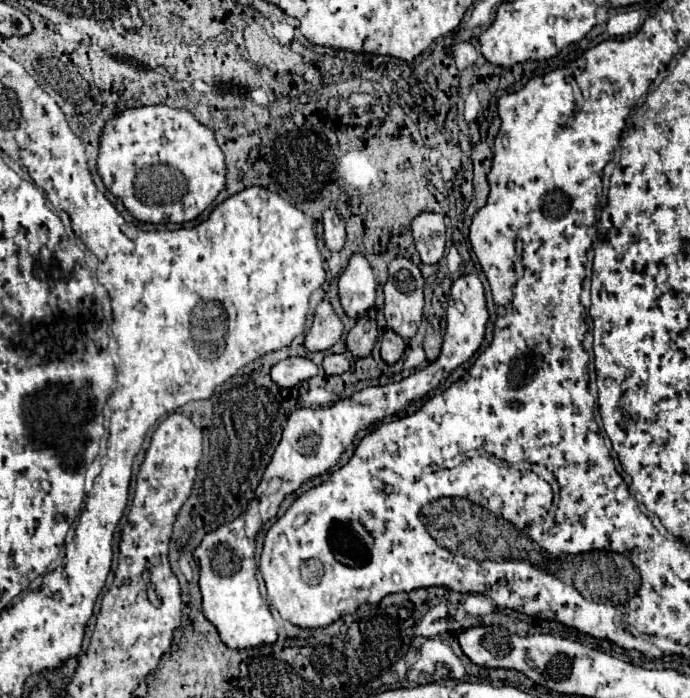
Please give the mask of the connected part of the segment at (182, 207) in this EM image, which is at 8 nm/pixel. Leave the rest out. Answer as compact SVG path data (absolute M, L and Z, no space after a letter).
M162 104L124 110L106 122L100 136L98 174L104 186L122 200L136 220L148 224L184 224L198 218L216 200L226 182L226 164L210 128L196 122L188 110L174 110Z

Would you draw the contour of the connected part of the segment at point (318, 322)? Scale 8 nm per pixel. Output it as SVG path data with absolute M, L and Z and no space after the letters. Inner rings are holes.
M324 300L314 312L314 322L312 322L310 332L306 334L304 348L308 352L324 352L340 340L342 332L344 332L344 326L340 318L334 314L332 304Z

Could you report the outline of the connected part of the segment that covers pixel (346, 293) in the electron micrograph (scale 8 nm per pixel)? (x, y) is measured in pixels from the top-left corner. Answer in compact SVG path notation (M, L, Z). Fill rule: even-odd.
M354 254L340 274L340 302L350 318L358 318L374 306L376 282L368 260L360 254Z

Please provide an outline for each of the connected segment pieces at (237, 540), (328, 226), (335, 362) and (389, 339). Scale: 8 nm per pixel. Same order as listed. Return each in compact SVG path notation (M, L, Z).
M244 516L206 534L194 552L200 562L200 592L204 598L204 614L216 626L222 642L234 650L274 644L278 638L270 608L258 592L254 552L256 542L246 536Z
M328 208L322 216L322 224L324 224L324 244L330 252L340 252L344 246L344 238L346 238L346 230L344 230L344 220L340 218L340 214L334 208Z
M326 354L322 368L326 374L344 374L350 370L350 360L346 354Z
M386 330L384 338L382 338L382 346L380 346L382 360L384 360L386 364L396 364L396 362L402 358L404 348L406 348L404 340L402 340L402 338L400 338L396 332Z

